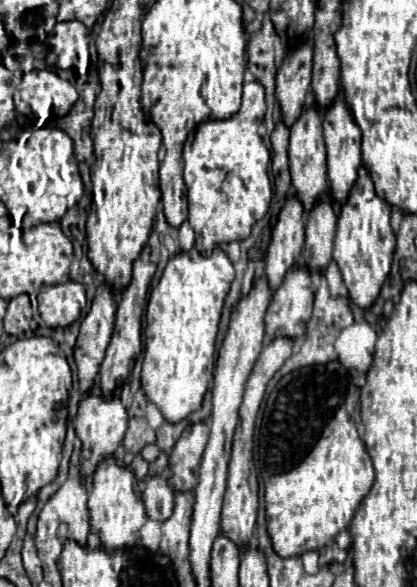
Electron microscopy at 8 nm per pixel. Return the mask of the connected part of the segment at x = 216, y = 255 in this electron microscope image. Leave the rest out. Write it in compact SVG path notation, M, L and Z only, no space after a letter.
M194 247L186 253L174 255L164 273L160 283L152 289L146 309L146 351L142 363L142 391L148 401L152 401L168 423L180 423L192 411L202 407L204 393L208 383L212 381L214 371L214 353L216 353L216 335L220 325L220 315L224 307L224 299L230 291L230 283L234 279L234 267L224 255L220 247L212 251L210 257L202 257Z

